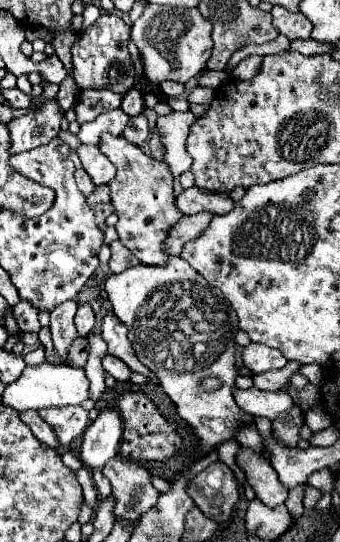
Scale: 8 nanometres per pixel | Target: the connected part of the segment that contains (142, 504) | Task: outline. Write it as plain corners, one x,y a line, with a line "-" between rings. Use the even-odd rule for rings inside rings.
118,456
108,460
102,472
112,484
118,520
138,520
156,506
158,490
150,484
150,472
146,468

